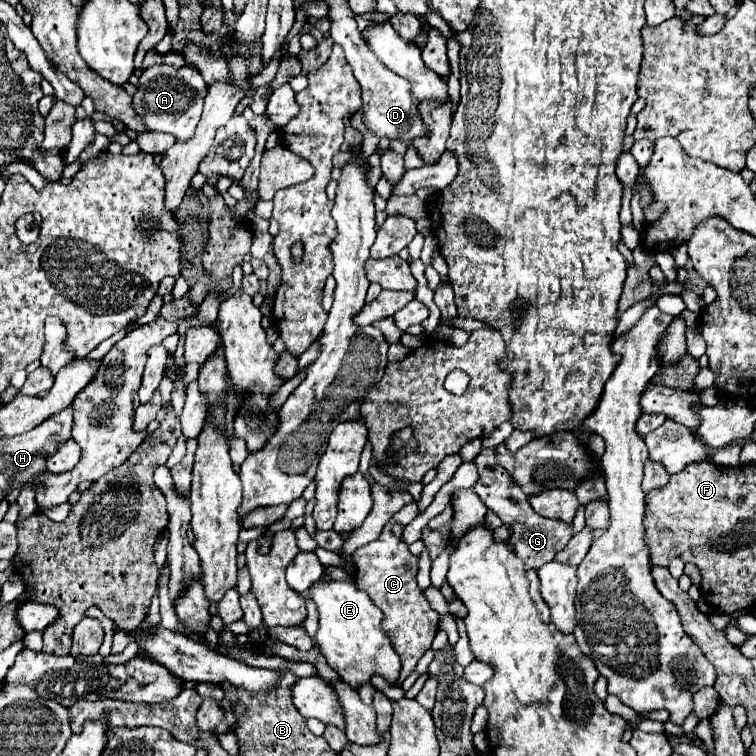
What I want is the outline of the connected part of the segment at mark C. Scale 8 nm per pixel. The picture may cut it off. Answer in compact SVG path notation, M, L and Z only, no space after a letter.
M389 520L377 542L359 546L351 556L355 564L355 586L359 590L365 590L373 600L373 604L381 608L383 612L381 628L387 632L395 652L401 658L401 672L397 684L403 684L403 680L413 672L419 658L431 648L431 642L439 630L439 614L425 600L415 580L419 558L409 552L407 544L401 540L401 532L403 526L395 520Z

